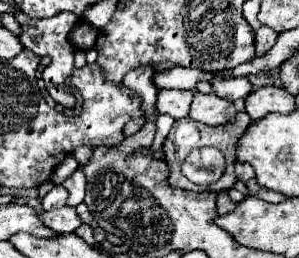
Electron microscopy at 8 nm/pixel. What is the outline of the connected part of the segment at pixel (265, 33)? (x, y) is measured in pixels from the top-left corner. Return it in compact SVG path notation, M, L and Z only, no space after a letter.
M262 26L262 28L256 32L256 56L266 54L266 50L274 46L276 38L278 38L278 34L276 34L272 28Z

